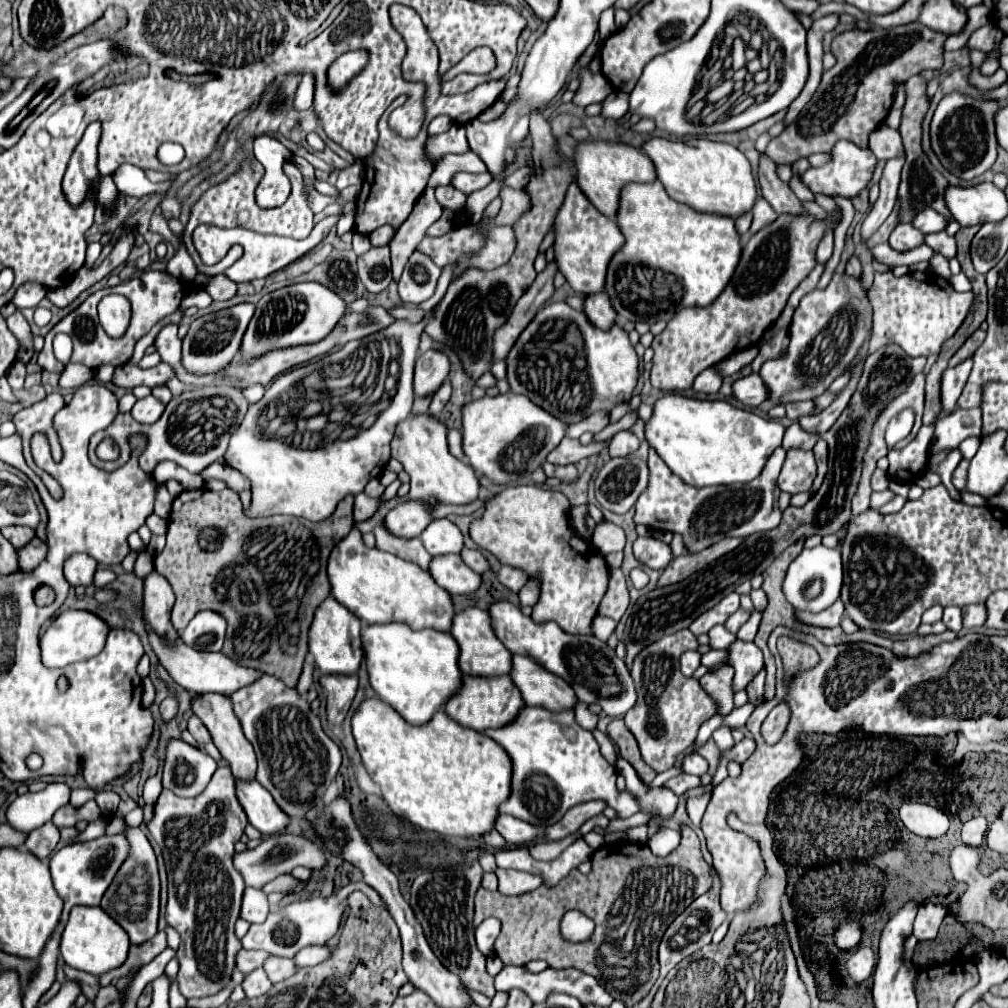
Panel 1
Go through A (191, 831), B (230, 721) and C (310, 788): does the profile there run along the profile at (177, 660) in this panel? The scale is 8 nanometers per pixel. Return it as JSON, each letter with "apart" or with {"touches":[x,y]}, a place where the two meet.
{"A":"apart","B":{"touches":[212,692]},"C":{"touches":[246,685]}}

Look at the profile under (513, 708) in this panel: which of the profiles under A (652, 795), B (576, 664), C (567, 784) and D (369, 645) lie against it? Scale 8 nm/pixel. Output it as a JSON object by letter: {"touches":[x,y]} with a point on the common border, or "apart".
{"A":"apart","B":"apart","C":{"touches":[505,724]},"D":{"touches":[454,693]}}

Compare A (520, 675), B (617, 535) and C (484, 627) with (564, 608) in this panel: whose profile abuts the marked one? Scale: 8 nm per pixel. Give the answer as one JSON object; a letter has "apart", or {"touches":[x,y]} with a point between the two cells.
{"A":"apart","B":{"touches":[596,548]},"C":"apart"}

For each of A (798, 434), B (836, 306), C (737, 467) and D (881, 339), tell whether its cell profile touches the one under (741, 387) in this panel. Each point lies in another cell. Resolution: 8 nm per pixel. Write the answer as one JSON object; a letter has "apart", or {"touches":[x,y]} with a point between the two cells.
{"A":"apart","B":{"touches":[764,383]},"C":{"touches":[746,407]},"D":"apart"}

